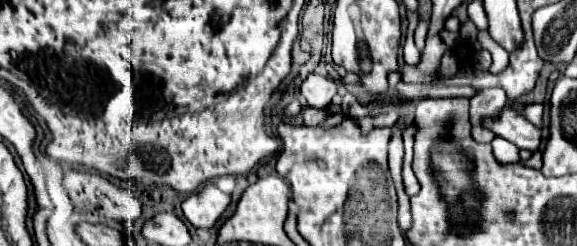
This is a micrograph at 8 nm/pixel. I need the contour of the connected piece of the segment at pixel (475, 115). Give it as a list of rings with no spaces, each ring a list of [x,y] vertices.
[[[501,88],[481,89],[470,100],[470,122],[472,122],[472,138],[476,142],[492,142],[492,134],[482,126],[482,118],[496,116],[506,108],[507,96]]]

